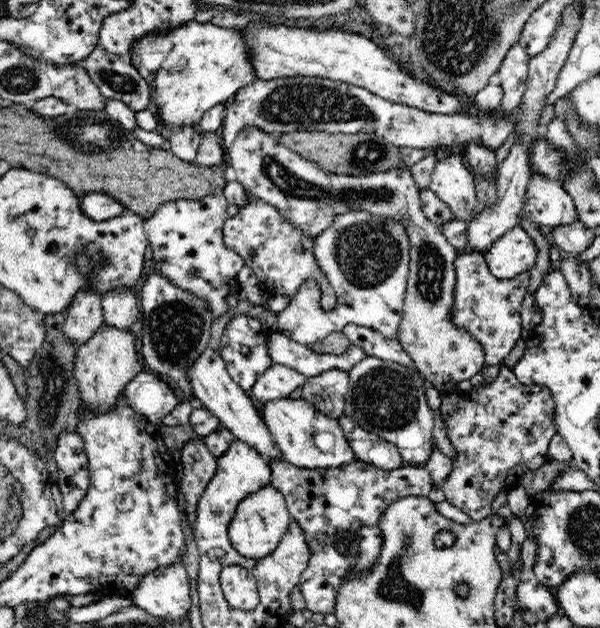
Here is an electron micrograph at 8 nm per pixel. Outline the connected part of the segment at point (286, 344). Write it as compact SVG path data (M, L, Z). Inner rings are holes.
M276 329L268 336L266 350L272 363L288 366L307 378L319 376L331 369L348 371L366 357L366 352L353 344L350 344L349 348L339 356L319 354L311 350L311 347L291 340Z

